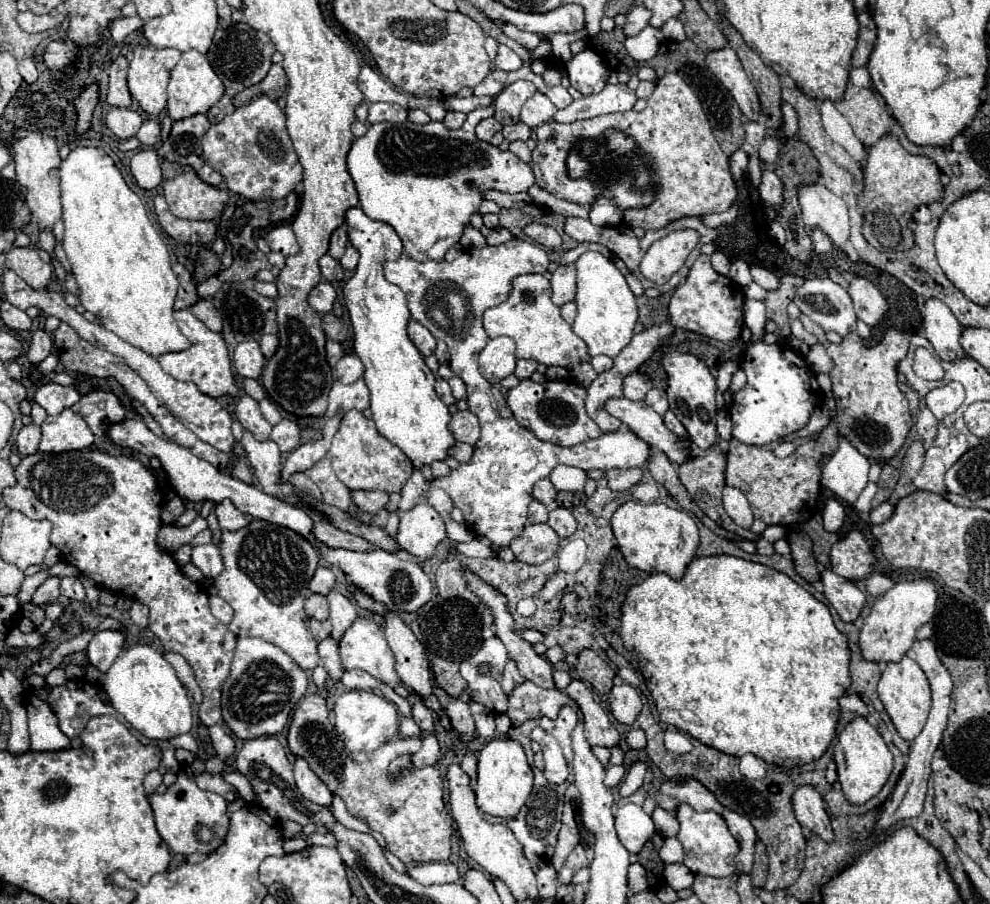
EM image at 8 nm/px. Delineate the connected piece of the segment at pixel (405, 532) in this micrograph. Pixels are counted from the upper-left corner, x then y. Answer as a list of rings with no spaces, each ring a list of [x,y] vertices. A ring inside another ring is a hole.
[[[415,505],[413,509],[401,513],[397,545],[419,561],[429,559],[435,547],[447,537],[445,525],[439,513],[429,505]]]

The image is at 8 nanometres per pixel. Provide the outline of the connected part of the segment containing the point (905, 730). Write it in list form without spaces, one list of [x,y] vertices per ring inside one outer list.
[[[903,657],[899,663],[887,663],[881,679],[879,679],[879,699],[885,705],[895,729],[899,735],[911,743],[919,731],[923,731],[923,723],[927,721],[931,709],[931,687],[923,669],[909,657]]]

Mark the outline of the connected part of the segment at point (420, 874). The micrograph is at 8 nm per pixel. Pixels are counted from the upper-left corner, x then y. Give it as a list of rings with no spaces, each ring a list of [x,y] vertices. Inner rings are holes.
[[[431,861],[431,863],[415,865],[409,867],[407,875],[419,881],[421,885],[441,885],[441,883],[453,883],[461,879],[457,867],[449,861]]]

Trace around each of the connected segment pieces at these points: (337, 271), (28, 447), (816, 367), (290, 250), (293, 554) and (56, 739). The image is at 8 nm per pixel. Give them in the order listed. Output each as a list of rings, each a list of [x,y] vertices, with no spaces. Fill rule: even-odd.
[[[323,255],[319,259],[319,265],[321,265],[321,275],[323,275],[325,281],[333,283],[333,281],[341,281],[343,279],[343,267],[331,255]]]
[[[25,425],[17,435],[17,449],[21,455],[31,455],[37,451],[41,441],[41,431],[37,425]]]
[[[819,343],[809,349],[805,359],[807,359],[807,365],[811,367],[811,371],[815,371],[815,373],[831,373],[831,369],[833,369],[831,357],[825,353],[825,349]]]
[[[283,223],[283,225],[273,227],[273,229],[267,233],[265,241],[267,241],[267,245],[271,247],[271,251],[277,251],[277,253],[281,253],[281,255],[285,255],[285,257],[295,255],[295,253],[299,251],[299,243],[297,243],[295,233],[293,233],[293,229],[291,229],[289,223]]]
[[[253,519],[247,527],[239,529],[239,531],[223,531],[219,549],[223,555],[225,571],[213,581],[213,585],[217,587],[219,597],[223,597],[235,611],[235,617],[229,623],[229,629],[237,637],[265,639],[265,641],[281,647],[301,669],[305,669],[305,671],[315,669],[319,665],[317,641],[309,633],[309,627],[307,627],[309,617],[303,609],[303,603],[309,595],[307,585],[317,569],[317,561],[319,561],[317,549],[305,537],[297,535],[295,531],[267,523],[267,521],[259,521],[259,519]]]
[[[31,695],[27,699],[27,715],[33,751],[61,751],[69,747],[69,737],[59,729],[57,715],[47,701]]]

